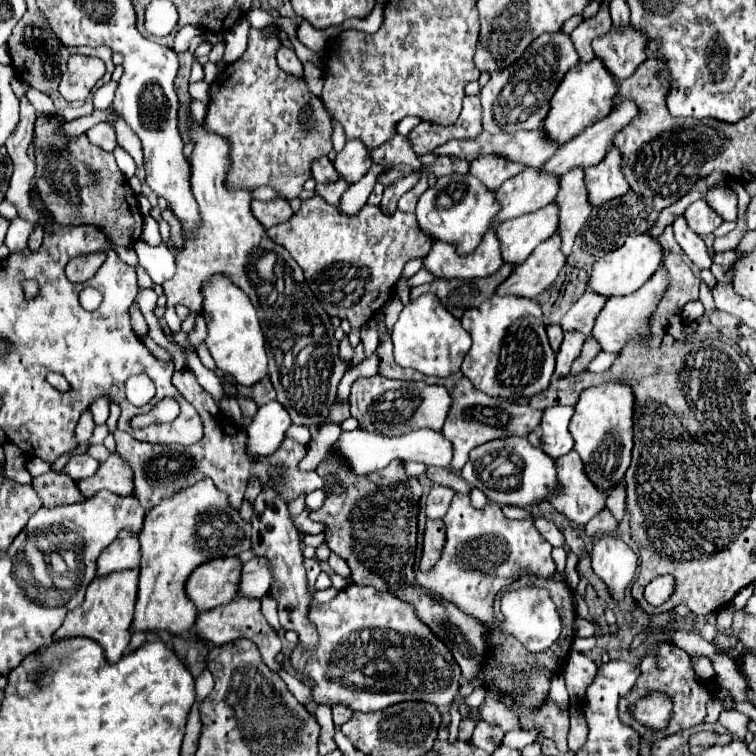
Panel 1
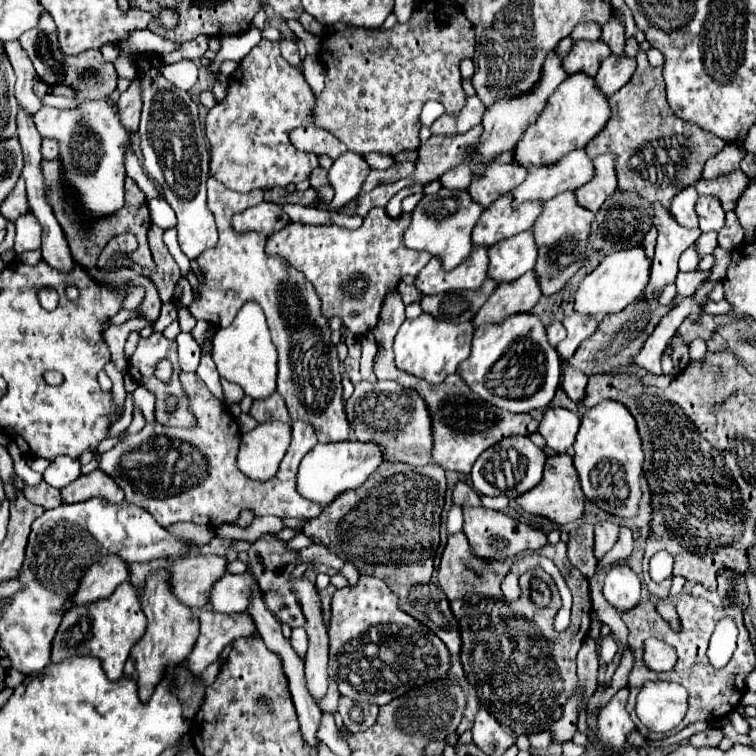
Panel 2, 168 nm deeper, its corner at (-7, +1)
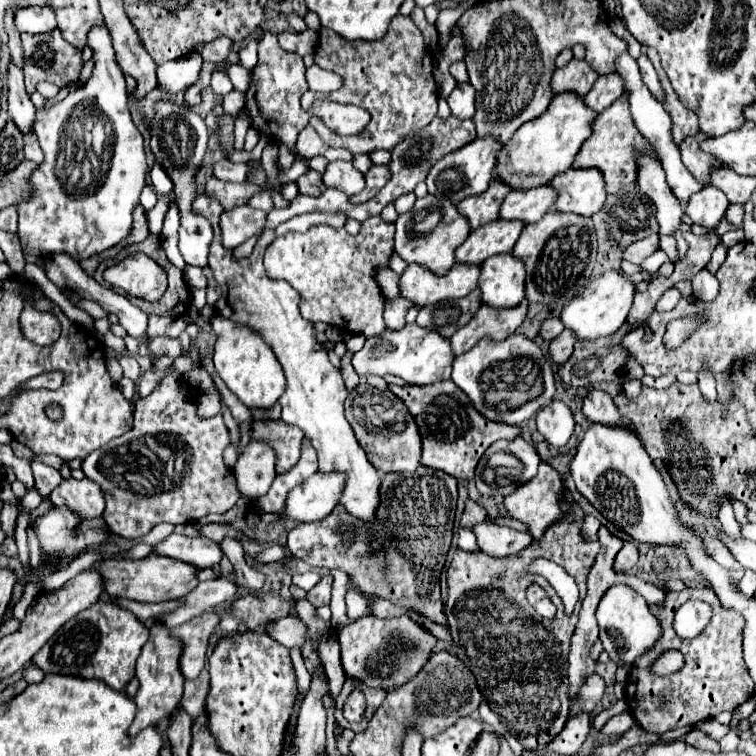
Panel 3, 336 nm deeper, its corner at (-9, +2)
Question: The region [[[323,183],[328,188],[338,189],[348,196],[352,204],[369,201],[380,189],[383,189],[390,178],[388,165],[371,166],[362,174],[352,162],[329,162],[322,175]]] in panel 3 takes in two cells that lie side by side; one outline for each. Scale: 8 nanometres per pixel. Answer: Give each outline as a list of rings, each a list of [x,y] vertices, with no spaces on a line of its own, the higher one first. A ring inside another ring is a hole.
[[[345,161],[329,162],[322,178],[328,188],[338,189],[345,196],[353,196],[363,191],[366,184],[364,174],[352,162]]]
[[[388,165],[371,166],[365,176],[365,189],[353,196],[348,196],[348,201],[352,204],[361,204],[369,201],[380,189],[383,189],[390,178]]]

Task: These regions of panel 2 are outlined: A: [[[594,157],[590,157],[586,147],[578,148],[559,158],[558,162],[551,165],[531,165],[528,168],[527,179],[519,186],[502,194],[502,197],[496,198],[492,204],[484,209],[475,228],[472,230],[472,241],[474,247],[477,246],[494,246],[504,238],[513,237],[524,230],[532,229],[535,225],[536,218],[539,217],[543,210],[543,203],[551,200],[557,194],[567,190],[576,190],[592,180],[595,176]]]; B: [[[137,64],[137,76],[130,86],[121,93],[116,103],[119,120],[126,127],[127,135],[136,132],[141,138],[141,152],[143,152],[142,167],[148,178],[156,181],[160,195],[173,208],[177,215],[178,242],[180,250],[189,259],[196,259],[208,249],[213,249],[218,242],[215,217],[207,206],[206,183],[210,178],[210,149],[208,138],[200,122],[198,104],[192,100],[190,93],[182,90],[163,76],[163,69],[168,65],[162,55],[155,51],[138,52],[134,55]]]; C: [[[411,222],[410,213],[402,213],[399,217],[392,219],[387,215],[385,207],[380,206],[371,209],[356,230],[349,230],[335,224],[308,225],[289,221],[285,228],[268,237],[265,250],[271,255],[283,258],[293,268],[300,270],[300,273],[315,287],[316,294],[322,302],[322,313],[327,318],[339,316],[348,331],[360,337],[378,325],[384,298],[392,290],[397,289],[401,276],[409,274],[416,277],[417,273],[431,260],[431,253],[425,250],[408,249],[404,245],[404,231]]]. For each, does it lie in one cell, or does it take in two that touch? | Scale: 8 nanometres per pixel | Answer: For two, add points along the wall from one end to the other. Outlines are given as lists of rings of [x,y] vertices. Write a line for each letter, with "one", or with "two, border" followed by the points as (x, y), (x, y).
A: two, border (512, 192), (512, 203), (515, 206), (525, 200), (541, 200), (543, 202)
B: two, border (136, 76), (141, 95), (138, 131)
C: one

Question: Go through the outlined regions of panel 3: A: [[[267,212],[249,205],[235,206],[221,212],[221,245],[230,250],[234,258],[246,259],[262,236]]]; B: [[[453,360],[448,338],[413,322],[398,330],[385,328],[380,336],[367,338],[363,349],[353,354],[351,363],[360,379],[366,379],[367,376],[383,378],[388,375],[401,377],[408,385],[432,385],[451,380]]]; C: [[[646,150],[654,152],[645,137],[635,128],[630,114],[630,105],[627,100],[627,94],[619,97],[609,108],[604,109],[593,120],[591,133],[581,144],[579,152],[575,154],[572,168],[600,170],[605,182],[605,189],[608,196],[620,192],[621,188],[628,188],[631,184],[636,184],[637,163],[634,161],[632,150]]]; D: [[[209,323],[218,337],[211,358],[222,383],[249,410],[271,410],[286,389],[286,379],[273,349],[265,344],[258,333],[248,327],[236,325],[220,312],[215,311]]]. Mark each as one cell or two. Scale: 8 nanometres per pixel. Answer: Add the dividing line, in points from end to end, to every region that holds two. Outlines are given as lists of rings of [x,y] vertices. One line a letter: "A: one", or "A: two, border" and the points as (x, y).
A: two, border (261, 234), (257, 233), (250, 236), (231, 251)
B: one
C: one
D: one

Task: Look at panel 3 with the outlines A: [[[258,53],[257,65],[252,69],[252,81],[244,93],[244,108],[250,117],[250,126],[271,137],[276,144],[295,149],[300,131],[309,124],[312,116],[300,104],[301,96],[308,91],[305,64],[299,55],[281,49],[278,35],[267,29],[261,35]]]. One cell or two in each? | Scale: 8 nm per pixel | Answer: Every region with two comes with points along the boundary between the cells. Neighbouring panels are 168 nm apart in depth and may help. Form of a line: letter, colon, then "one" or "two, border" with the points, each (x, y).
A: one

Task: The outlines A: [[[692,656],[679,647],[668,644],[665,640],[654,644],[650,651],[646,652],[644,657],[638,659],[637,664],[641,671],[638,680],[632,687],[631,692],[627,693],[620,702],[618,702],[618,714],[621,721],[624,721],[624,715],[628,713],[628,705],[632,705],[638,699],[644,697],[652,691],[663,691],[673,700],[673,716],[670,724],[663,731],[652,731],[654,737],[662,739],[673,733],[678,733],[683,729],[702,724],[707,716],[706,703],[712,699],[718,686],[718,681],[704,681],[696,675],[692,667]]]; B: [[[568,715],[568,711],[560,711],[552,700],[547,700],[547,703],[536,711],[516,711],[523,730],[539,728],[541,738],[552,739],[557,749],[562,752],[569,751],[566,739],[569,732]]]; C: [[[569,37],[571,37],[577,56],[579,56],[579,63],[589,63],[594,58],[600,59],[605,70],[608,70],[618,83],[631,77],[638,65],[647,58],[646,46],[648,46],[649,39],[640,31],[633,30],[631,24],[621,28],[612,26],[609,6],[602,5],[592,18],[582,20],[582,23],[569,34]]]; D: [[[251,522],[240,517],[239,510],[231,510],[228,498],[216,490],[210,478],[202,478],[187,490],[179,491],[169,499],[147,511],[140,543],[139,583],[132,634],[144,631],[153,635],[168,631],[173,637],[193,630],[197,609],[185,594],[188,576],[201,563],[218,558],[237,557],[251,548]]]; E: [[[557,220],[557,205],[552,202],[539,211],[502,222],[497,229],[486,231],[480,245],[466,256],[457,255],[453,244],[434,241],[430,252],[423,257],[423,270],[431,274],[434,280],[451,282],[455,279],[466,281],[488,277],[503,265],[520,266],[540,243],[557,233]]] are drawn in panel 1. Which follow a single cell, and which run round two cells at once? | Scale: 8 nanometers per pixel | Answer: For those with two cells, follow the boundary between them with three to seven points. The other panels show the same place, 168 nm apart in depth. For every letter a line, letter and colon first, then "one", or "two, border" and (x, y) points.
A: one
B: one
C: two, border (612, 26), (606, 34), (597, 37), (591, 43), (595, 57)
D: one
E: two, border (495, 230), (500, 260), (504, 264)

